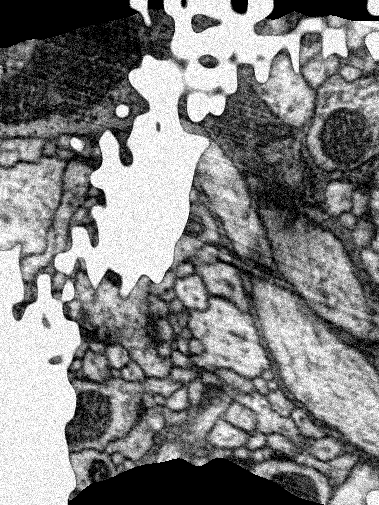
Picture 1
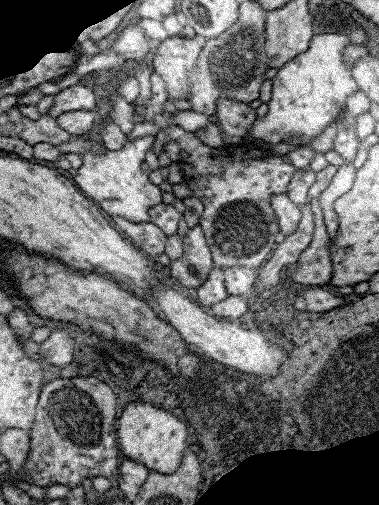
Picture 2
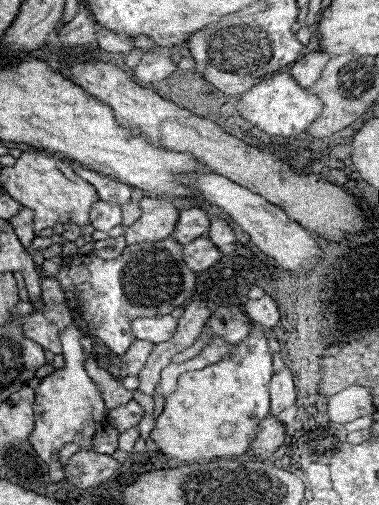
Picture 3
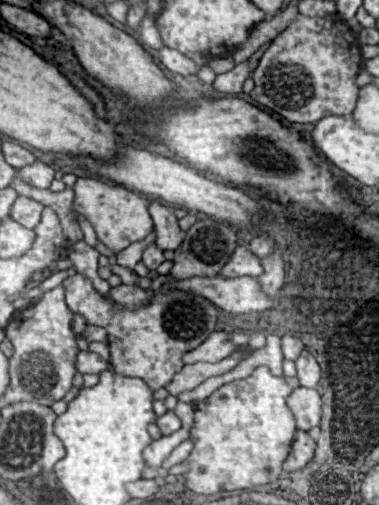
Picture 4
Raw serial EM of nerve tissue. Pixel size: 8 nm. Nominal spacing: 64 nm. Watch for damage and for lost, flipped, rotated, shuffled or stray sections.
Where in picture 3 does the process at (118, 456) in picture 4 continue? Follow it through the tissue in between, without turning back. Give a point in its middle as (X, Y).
(68, 409)

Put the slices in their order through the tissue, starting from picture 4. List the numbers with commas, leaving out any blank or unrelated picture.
4, 1, 2, 3

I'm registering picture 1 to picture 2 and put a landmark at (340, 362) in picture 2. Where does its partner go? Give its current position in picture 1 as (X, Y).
(91, 86)

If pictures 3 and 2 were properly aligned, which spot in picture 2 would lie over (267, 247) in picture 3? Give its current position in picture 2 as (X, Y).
(263, 338)

